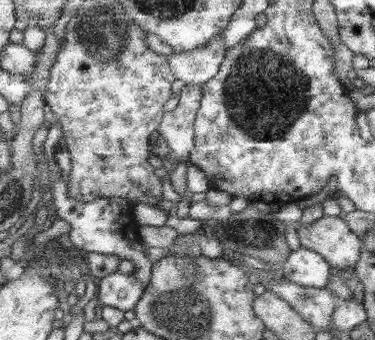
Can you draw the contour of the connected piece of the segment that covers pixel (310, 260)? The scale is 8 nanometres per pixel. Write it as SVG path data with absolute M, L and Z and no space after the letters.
M300 247L293 250L283 263L281 272L289 281L305 287L325 288L329 283L332 265L323 255Z

